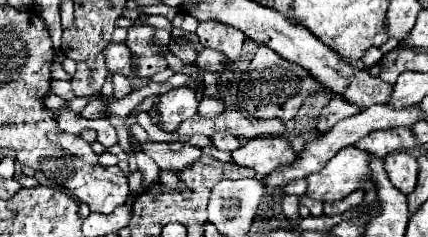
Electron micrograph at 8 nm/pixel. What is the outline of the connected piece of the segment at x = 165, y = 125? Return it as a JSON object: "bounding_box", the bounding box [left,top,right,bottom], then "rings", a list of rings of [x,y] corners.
{"bounding_box":[156,87,198,133],"rings":[[[178,87],[166,91],[156,103],[160,129],[166,133],[176,133],[178,125],[196,115],[198,99],[190,87]]]}

